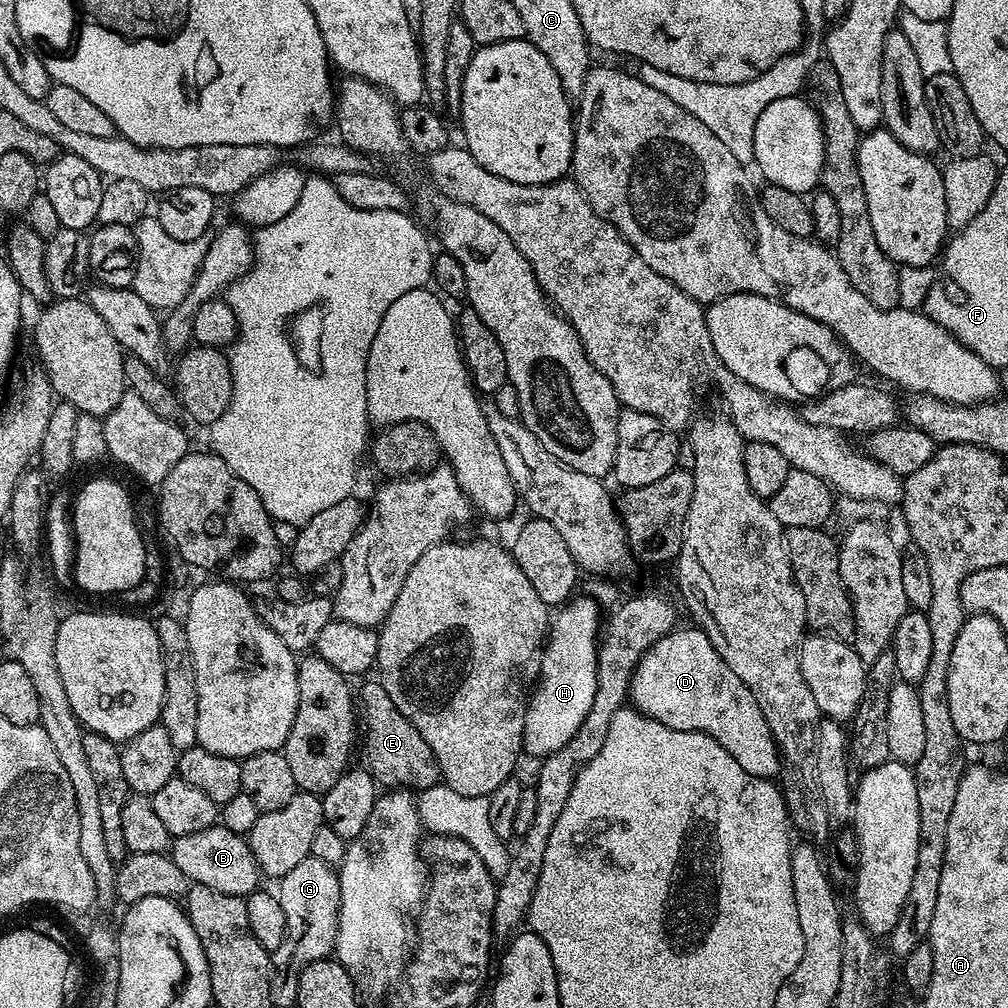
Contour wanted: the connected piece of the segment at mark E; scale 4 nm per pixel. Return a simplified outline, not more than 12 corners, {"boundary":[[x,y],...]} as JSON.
{"boundary":[[378,682],[358,688],[366,767],[388,790],[441,783],[438,758]]}

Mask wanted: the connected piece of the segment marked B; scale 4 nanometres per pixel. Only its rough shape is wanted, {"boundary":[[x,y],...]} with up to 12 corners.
{"boundary":[[223,826],[175,837],[192,884],[245,898],[262,873],[247,839]]}

